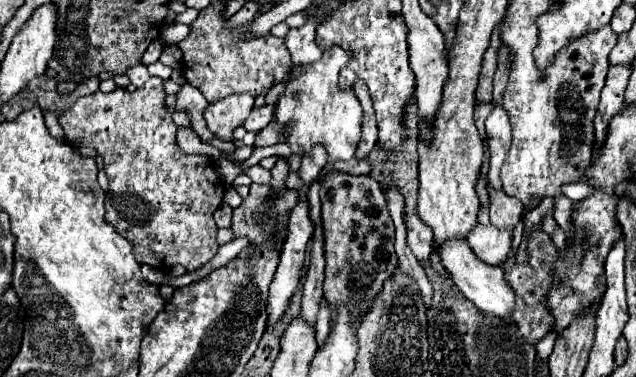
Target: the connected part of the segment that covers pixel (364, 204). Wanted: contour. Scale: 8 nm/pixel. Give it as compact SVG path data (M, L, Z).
M329 172L321 180L321 206L323 206L323 230L325 230L325 298L331 306L331 318L339 316L339 304L347 304L351 314L351 322L359 324L359 320L367 314L367 306L379 294L379 288L387 276L397 268L397 254L393 250L393 220L387 212L387 202L383 196L383 188L371 176L351 176L345 172Z

